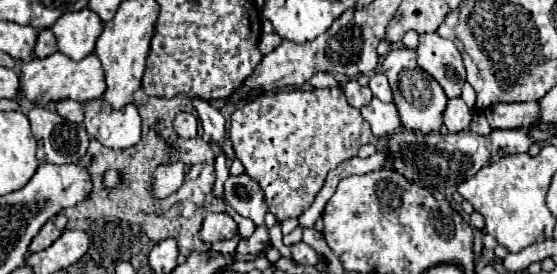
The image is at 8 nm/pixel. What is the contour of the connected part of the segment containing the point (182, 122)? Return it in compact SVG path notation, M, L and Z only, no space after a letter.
M179 113L173 121L173 127L175 127L175 133L183 139L197 135L197 119L191 113Z

